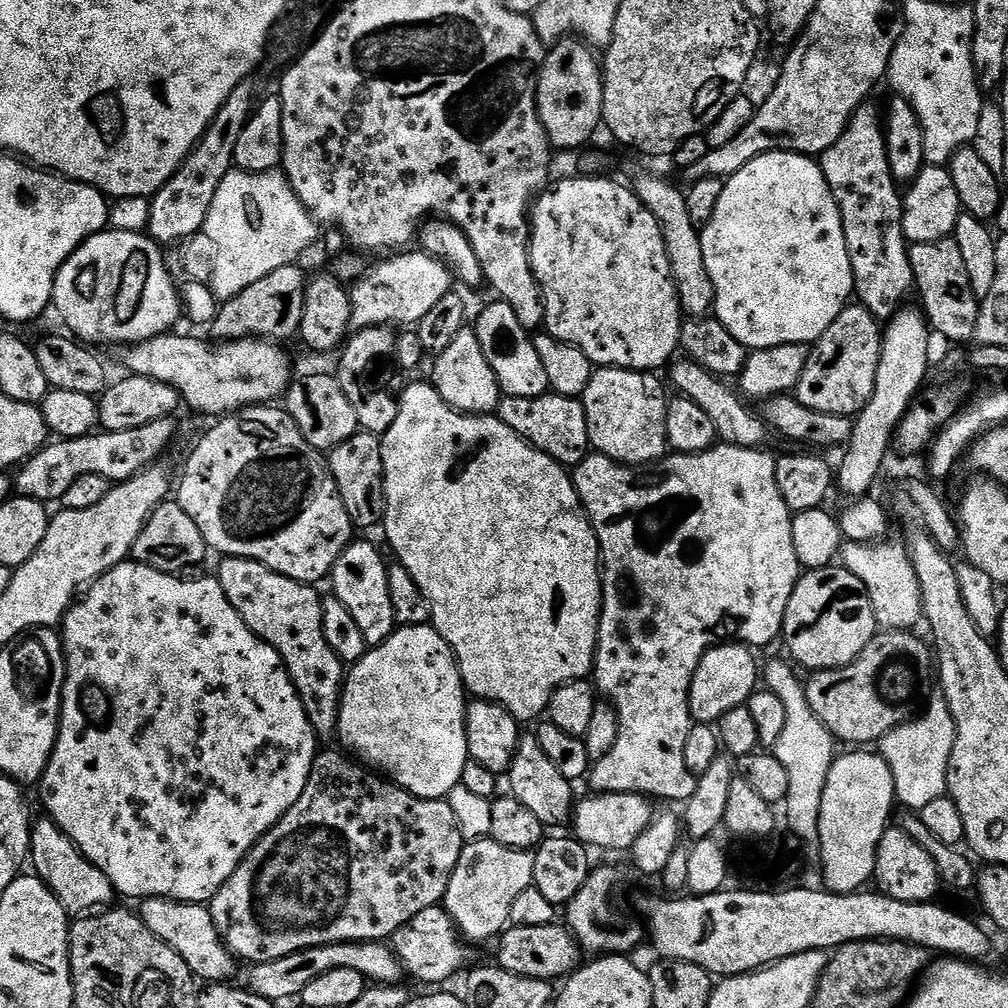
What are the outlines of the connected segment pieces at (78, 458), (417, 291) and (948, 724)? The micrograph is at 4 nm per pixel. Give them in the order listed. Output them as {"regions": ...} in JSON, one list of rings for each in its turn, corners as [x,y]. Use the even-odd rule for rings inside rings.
{"regions":[[[[169,418],[149,422],[147,426],[138,426],[138,430],[101,431],[99,434],[73,440],[57,439],[19,465],[15,473],[17,476],[14,476],[15,491],[19,495],[29,496],[31,500],[60,502],[63,501],[66,490],[70,490],[70,486],[74,486],[74,482],[82,478],[82,474],[98,474],[105,476],[110,482],[128,480],[159,461],[156,459],[167,450],[168,443],[176,436],[174,421],[175,419]]],[[[404,250],[391,258],[384,258],[377,268],[369,267],[351,285],[353,329],[385,326],[415,326],[446,294],[453,291],[452,271],[423,250]],[[396,256],[396,257],[395,257]],[[392,259],[393,260],[388,260]]],[[[943,695],[934,696],[919,715],[878,741],[878,751],[890,766],[890,774],[894,774],[897,801],[904,803],[908,810],[925,808],[929,802],[945,796],[948,790],[948,763],[954,750],[956,727]]]]}

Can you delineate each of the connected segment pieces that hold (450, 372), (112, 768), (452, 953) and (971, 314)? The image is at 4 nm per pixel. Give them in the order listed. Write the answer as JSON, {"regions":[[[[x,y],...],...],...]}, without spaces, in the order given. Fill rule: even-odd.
{"regions":[[[[465,326],[454,343],[435,357],[433,364],[436,365],[432,368],[431,383],[451,408],[469,414],[495,413],[502,399],[500,383],[494,370],[490,370],[490,362],[486,362],[486,354],[482,354],[482,346],[478,346],[478,338],[471,327]]],[[[125,562],[114,566],[106,574],[99,576],[97,580],[93,580],[87,591],[85,591],[83,595],[73,603],[72,607],[68,609],[68,613],[64,615],[62,621],[62,629],[64,628],[64,632],[62,631],[62,647],[64,649],[66,671],[64,673],[64,692],[60,695],[60,729],[58,730],[58,738],[56,739],[56,745],[52,751],[52,757],[46,766],[44,777],[40,780],[38,785],[38,791],[40,791],[41,798],[44,799],[44,808],[48,811],[45,813],[47,813],[50,819],[74,841],[80,853],[82,853],[91,864],[98,866],[98,870],[102,870],[102,874],[106,874],[106,878],[110,878],[113,889],[115,889],[119,895],[121,892],[124,896],[136,896],[135,898],[161,896],[167,900],[178,900],[181,904],[207,905],[212,897],[218,894],[220,887],[230,878],[230,874],[234,874],[234,870],[238,870],[238,866],[246,858],[248,851],[291,810],[294,806],[294,802],[298,802],[298,798],[302,794],[302,790],[308,781],[308,775],[312,769],[312,764],[315,762],[318,755],[318,741],[315,730],[310,726],[310,718],[306,714],[306,710],[300,701],[300,695],[296,693],[296,687],[290,678],[288,667],[282,662],[278,650],[274,650],[274,646],[270,646],[265,640],[259,640],[258,637],[248,629],[246,622],[242,622],[238,610],[234,610],[234,606],[230,606],[230,598],[226,598],[226,594],[222,590],[219,579],[183,580],[184,578],[185,577],[180,574],[159,572],[145,564]],[[91,688],[97,688],[97,690],[108,699],[108,704],[112,707],[108,712],[108,717],[104,720],[104,724],[88,724],[87,700],[88,691],[90,691]]],[[[437,906],[430,910],[422,910],[422,914],[414,914],[406,926],[402,926],[390,937],[390,947],[400,959],[400,967],[408,972],[416,980],[424,984],[436,984],[432,986],[444,986],[455,972],[465,971],[464,963],[468,960],[468,952],[465,941],[456,924],[444,911]]],[[[954,238],[939,240],[938,242],[922,242],[909,247],[908,257],[912,267],[912,279],[915,291],[920,292],[919,303],[922,311],[930,325],[931,331],[940,336],[945,336],[949,340],[949,345],[964,346],[967,340],[976,340],[978,330],[978,314],[980,313],[980,300],[974,294],[970,286],[970,274],[966,274],[966,262],[962,259],[962,253],[958,242]]]]}

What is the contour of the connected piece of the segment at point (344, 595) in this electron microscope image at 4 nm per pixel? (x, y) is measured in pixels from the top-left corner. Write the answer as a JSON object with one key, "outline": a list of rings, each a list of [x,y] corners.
{"outline":[[[353,539],[332,568],[331,584],[331,595],[336,596],[338,602],[346,606],[346,610],[350,610],[354,623],[362,629],[362,638],[366,638],[369,646],[381,644],[392,637],[398,625],[394,614],[394,602],[390,602],[388,564],[383,554],[370,541]]]}

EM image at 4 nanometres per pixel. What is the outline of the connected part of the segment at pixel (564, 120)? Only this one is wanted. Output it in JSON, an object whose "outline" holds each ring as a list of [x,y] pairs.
{"outline":[[[565,38],[551,45],[536,78],[536,109],[553,149],[568,152],[571,148],[580,148],[596,131],[601,131],[604,119],[602,64],[585,41]]]}

